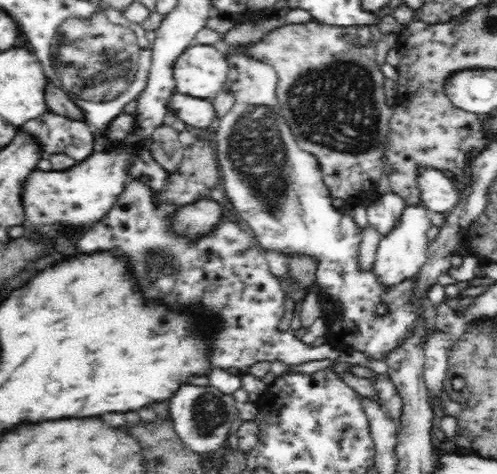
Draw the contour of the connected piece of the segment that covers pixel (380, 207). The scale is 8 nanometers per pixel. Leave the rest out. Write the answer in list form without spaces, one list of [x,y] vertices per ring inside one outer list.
[[[396,193],[378,195],[367,207],[367,218],[370,226],[385,236],[398,221],[403,209],[407,206],[404,199]]]

